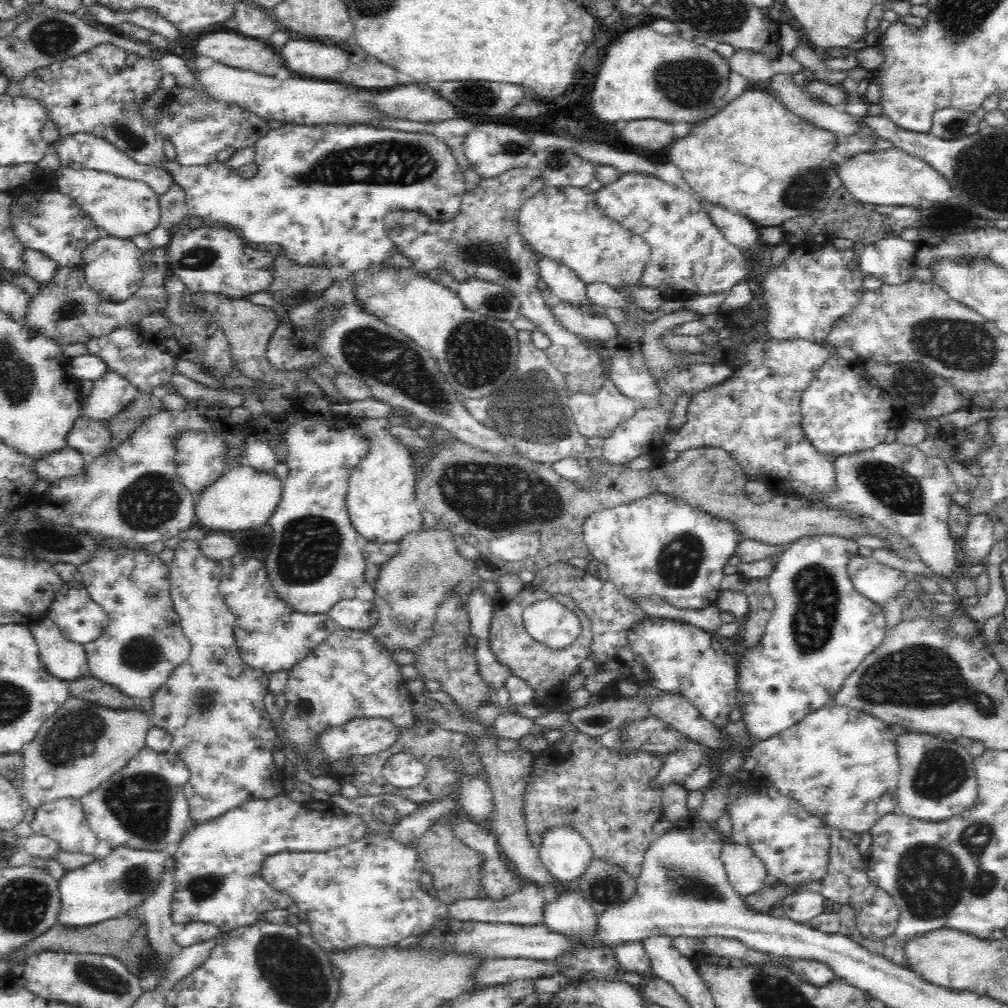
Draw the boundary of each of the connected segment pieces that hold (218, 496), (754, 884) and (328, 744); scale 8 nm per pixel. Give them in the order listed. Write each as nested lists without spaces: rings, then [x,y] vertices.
[[[248,466],[231,467],[212,484],[205,486],[195,500],[195,524],[214,532],[236,532],[258,528],[268,522],[281,497],[282,480],[274,472],[262,474]]]
[[[724,843],[721,848],[721,862],[730,884],[743,897],[756,894],[762,887],[767,886],[764,883],[766,869],[750,847]]]
[[[356,718],[352,722],[347,722],[340,728],[324,732],[318,743],[322,745],[322,751],[330,757],[331,762],[338,758],[362,756],[367,754],[381,753],[383,750],[394,746],[396,740],[400,738],[400,727],[394,724],[389,718]]]

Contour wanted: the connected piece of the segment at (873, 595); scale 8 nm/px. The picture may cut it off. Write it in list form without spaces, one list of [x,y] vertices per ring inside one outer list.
[[[872,555],[850,558],[847,573],[860,594],[881,606],[888,603],[890,598],[898,596],[908,575],[879,563]]]

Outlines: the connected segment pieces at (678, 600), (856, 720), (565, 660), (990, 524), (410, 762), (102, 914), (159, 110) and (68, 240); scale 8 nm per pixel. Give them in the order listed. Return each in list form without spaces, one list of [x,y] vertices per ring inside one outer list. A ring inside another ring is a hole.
[[[664,494],[628,506],[596,512],[583,525],[583,541],[593,558],[605,564],[607,579],[634,603],[660,599],[682,610],[715,606],[723,566],[741,536],[725,520],[692,510]]]
[[[829,704],[808,714],[798,724],[788,730],[755,744],[748,754],[757,762],[753,776],[773,786],[778,792],[801,804],[813,816],[823,819],[831,829],[850,830],[855,834],[870,831],[879,819],[896,812],[898,792],[898,758],[894,744],[895,734],[888,726],[864,714],[861,710],[849,709],[847,706]]]
[[[526,585],[519,596],[507,601],[506,606],[495,610],[492,616],[490,627],[490,648],[502,665],[510,667],[514,675],[524,679],[537,693],[538,699],[550,698],[560,692],[567,691],[567,681],[572,674],[579,672],[579,664],[587,659],[589,644],[593,637],[591,622],[588,616],[578,613],[580,616],[581,633],[578,638],[568,646],[561,649],[552,649],[546,643],[540,643],[528,634],[524,622],[522,622],[523,610],[532,602],[543,598],[551,597],[551,594],[544,594],[544,591],[533,591]]]
[[[989,514],[976,515],[969,520],[961,545],[958,546],[959,555],[965,562],[984,562],[995,543],[994,523]]]
[[[398,753],[387,760],[381,773],[388,785],[398,790],[408,790],[421,784],[427,769],[427,766],[414,759],[412,755]]]
[[[116,846],[105,856],[94,857],[90,864],[67,872],[59,881],[61,908],[58,921],[66,925],[86,926],[138,909],[148,896],[152,896],[160,876],[172,862],[172,856],[166,851],[130,849],[126,846]]]
[[[197,80],[189,87],[178,83],[170,90],[156,87],[153,93],[145,96],[145,101],[137,112],[139,118],[142,118],[146,125],[150,125],[162,140],[170,141],[177,153],[177,161],[182,166],[214,162],[218,153],[228,147],[236,152],[252,148],[260,138],[264,138],[273,130],[270,128],[269,120],[242,109],[234,102],[212,98]]]
[[[50,187],[18,191],[11,200],[9,215],[12,234],[23,248],[45,254],[59,267],[79,266],[82,249],[103,234],[71,198]]]

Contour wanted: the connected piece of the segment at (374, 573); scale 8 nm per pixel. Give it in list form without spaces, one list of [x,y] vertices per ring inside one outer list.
[[[361,539],[361,545],[363,547],[363,553],[365,554],[366,566],[364,583],[370,585],[373,589],[382,572],[382,566],[394,558],[400,550],[400,541],[380,543],[378,541],[372,541],[372,539]]]

